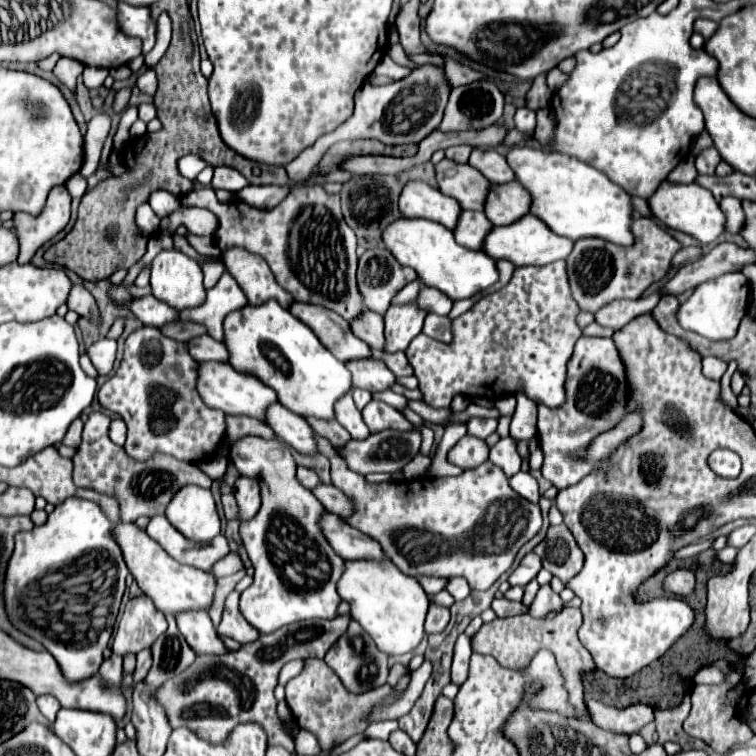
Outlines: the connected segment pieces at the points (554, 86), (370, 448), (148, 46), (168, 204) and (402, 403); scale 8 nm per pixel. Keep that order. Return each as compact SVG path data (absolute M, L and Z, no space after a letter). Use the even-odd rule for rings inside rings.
M558 68L552 69L550 72L548 72L546 77L546 82L548 87L555 91L557 90L561 85L563 85L563 81L566 81L568 79L568 74L563 73Z
M385 429L381 433L373 433L369 435L369 439L363 441L349 441L339 455L347 461L349 469L361 473L361 475L369 475L369 473L393 473L393 471L401 471L421 449L421 431L417 429L409 429L409 431L393 431L393 429Z
M117 1L117 21L125 35L143 41L143 55L147 55L157 41L157 21L151 17L149 7L133 7Z
M155 191L149 197L149 205L159 217L167 217L169 213L173 213L179 207L179 199L169 191Z
M385 391L385 393L377 393L373 395L375 399L381 399L385 403L389 403L391 407L395 407L397 411L405 411L407 409L407 399L403 395L397 395L397 393L391 393L391 391Z

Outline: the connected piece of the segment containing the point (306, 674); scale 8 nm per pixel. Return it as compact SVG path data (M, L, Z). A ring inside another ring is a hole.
M307 659L303 673L297 675L295 679L291 679L285 685L287 703L289 703L291 711L293 711L299 727L305 727L305 729L313 731L319 737L319 741L321 741L321 749L323 751L331 751L333 747L337 747L343 741L347 741L351 735L363 733L365 727L371 725L373 721L405 717L413 709L415 701L421 697L421 691L425 687L425 683L429 681L431 671L433 671L433 667L425 659L423 665L417 671L413 671L411 683L409 683L409 687L403 693L395 693L389 685L381 685L381 687L377 687L373 691L365 691L361 695L355 695L355 693L349 693L343 687L339 677L325 665L325 661ZM387 695L395 695L395 701L389 707L381 707L381 701Z

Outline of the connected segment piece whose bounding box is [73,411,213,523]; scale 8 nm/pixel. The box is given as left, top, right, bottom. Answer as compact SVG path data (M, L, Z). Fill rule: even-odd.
M93 411L83 429L83 443L73 457L73 481L77 487L93 487L99 493L107 493L113 497L117 495L121 503L121 521L133 523L141 515L163 515L165 507L169 505L169 499L173 499L173 495L185 485L199 485L211 489L213 479L207 477L197 465L181 463L169 455L155 455L151 461L139 463L131 459L123 447L115 445L109 439L107 431L109 417L101 411Z

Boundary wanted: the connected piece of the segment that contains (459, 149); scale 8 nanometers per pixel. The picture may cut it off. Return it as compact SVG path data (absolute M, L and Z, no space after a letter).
M469 145L449 147L449 149L445 149L445 157L447 157L447 159L453 159L455 163L467 163L471 149L473 149L473 147L469 147Z

